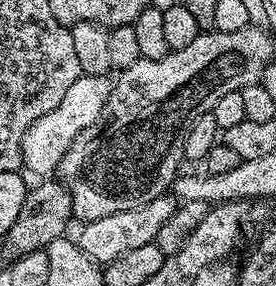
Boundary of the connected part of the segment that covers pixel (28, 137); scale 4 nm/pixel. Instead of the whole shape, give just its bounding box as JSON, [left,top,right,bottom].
[20,74,112,176]

